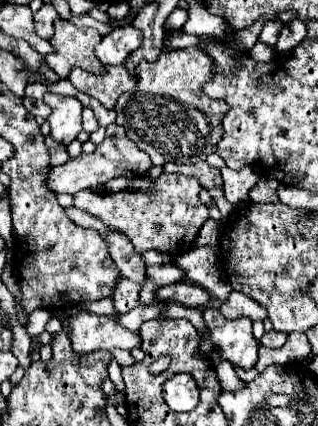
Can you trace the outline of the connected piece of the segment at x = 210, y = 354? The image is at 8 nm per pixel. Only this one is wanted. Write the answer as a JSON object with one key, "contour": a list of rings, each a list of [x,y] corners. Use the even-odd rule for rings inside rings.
{"contour":[[[206,308],[202,310],[202,316],[206,324],[206,330],[200,332],[200,348],[198,348],[198,356],[202,360],[210,360],[212,364],[220,364],[226,360],[234,368],[242,368],[242,370],[250,370],[256,366],[258,342],[252,336],[252,322],[248,318],[228,320],[222,316],[218,308]]]}

